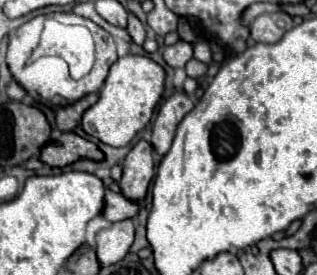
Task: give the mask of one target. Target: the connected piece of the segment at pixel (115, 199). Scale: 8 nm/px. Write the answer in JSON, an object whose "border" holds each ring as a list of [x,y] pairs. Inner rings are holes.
{"border":[[[106,189],[106,207],[102,211],[102,217],[116,223],[124,219],[136,219],[138,211],[140,207],[136,201],[126,199],[122,193],[112,193],[110,189]]]}

